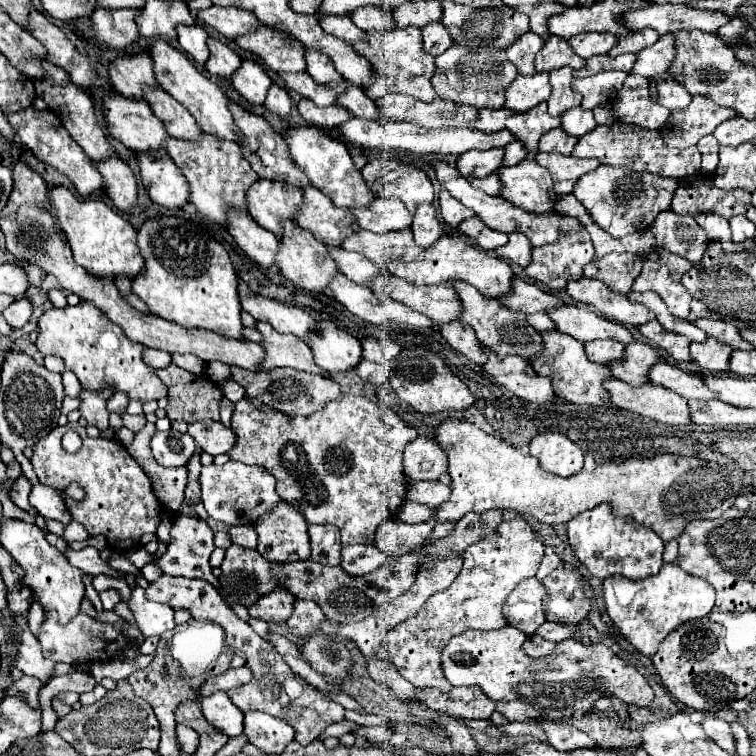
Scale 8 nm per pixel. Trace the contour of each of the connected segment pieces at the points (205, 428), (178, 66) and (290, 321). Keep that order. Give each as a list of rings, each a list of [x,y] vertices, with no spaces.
[[[212,419],[196,421],[194,425],[188,427],[188,433],[196,439],[198,447],[210,455],[228,453],[236,443],[234,431],[230,427],[224,427],[220,421]]]
[[[154,39],[150,43],[150,57],[154,61],[154,75],[158,79],[158,85],[190,111],[190,115],[196,119],[196,123],[204,133],[238,143],[240,131],[234,125],[232,113],[228,109],[228,99],[218,85],[214,85],[208,77],[204,77],[184,53],[174,49],[164,39]]]
[[[262,295],[240,297],[240,305],[256,321],[266,321],[280,333],[294,333],[300,339],[308,341],[310,315],[302,307],[286,305],[278,299],[270,299],[270,297],[262,297]]]

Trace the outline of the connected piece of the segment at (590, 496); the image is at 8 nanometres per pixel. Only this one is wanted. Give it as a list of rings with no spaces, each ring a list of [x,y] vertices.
[[[444,419],[434,429],[434,441],[440,445],[440,449],[448,455],[448,473],[452,479],[452,495],[446,503],[440,505],[440,509],[434,513],[436,523],[456,523],[466,513],[476,511],[484,513],[488,509],[514,509],[520,515],[532,515],[536,521],[556,525],[556,523],[568,523],[578,513],[592,509],[604,501],[612,503],[616,515],[634,515],[634,519],[658,533],[662,541],[670,541],[682,535],[686,525],[700,517],[720,517],[724,511],[728,511],[734,505],[734,499],[742,493],[744,481],[740,475],[734,475],[734,471],[720,467],[718,463],[702,461],[696,457],[674,457],[674,471],[580,471],[572,477],[558,477],[554,473],[548,473],[540,467],[538,459],[534,459],[528,453],[522,453],[520,449],[508,445],[504,439],[498,439],[494,435],[484,433],[476,425],[464,421],[464,419]]]

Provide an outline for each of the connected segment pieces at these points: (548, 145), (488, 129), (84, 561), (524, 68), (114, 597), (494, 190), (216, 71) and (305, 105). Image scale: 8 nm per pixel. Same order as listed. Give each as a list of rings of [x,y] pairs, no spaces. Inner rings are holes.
[[[560,127],[558,129],[550,129],[548,133],[542,135],[540,143],[538,143],[538,151],[556,151],[562,155],[572,155],[574,145],[578,143],[578,139],[566,135]]]
[[[482,109],[478,123],[474,129],[480,129],[484,133],[496,133],[504,129],[504,121],[512,115],[510,109]]]
[[[84,547],[82,551],[72,551],[72,549],[68,549],[68,551],[66,551],[66,557],[70,559],[70,563],[72,563],[74,567],[78,567],[78,569],[84,571],[84,573],[90,573],[90,575],[100,575],[100,573],[104,573],[104,575],[110,575],[110,577],[116,577],[116,579],[122,579],[122,577],[124,577],[120,571],[112,569],[106,561],[100,559],[96,547]]]
[[[528,31],[526,35],[520,35],[516,39],[516,43],[512,43],[506,49],[508,59],[518,67],[520,75],[534,75],[534,57],[540,51],[540,47],[544,45],[544,39],[540,35],[534,35],[532,31]]]
[[[108,589],[108,591],[100,593],[100,599],[102,599],[102,605],[104,605],[104,611],[112,611],[114,605],[120,601],[120,595],[114,589]]]
[[[468,175],[468,181],[472,183],[472,187],[488,193],[488,195],[498,195],[502,191],[502,183],[498,179],[498,175],[486,175],[486,177],[476,177],[476,175]]]
[[[208,37],[208,47],[210,47],[210,57],[206,61],[206,69],[212,75],[220,75],[220,77],[230,77],[242,63],[240,55],[230,49],[226,43]]]
[[[300,99],[300,103],[298,103],[298,113],[300,113],[310,125],[320,127],[320,129],[338,127],[338,125],[344,123],[346,119],[352,119],[350,111],[346,111],[344,107],[338,107],[338,105],[316,107],[310,99]]]

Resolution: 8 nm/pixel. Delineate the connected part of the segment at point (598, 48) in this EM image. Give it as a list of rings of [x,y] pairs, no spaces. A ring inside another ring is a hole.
[[[582,33],[582,35],[570,37],[568,43],[582,59],[588,59],[592,55],[608,53],[612,47],[618,45],[618,37],[610,33]]]

